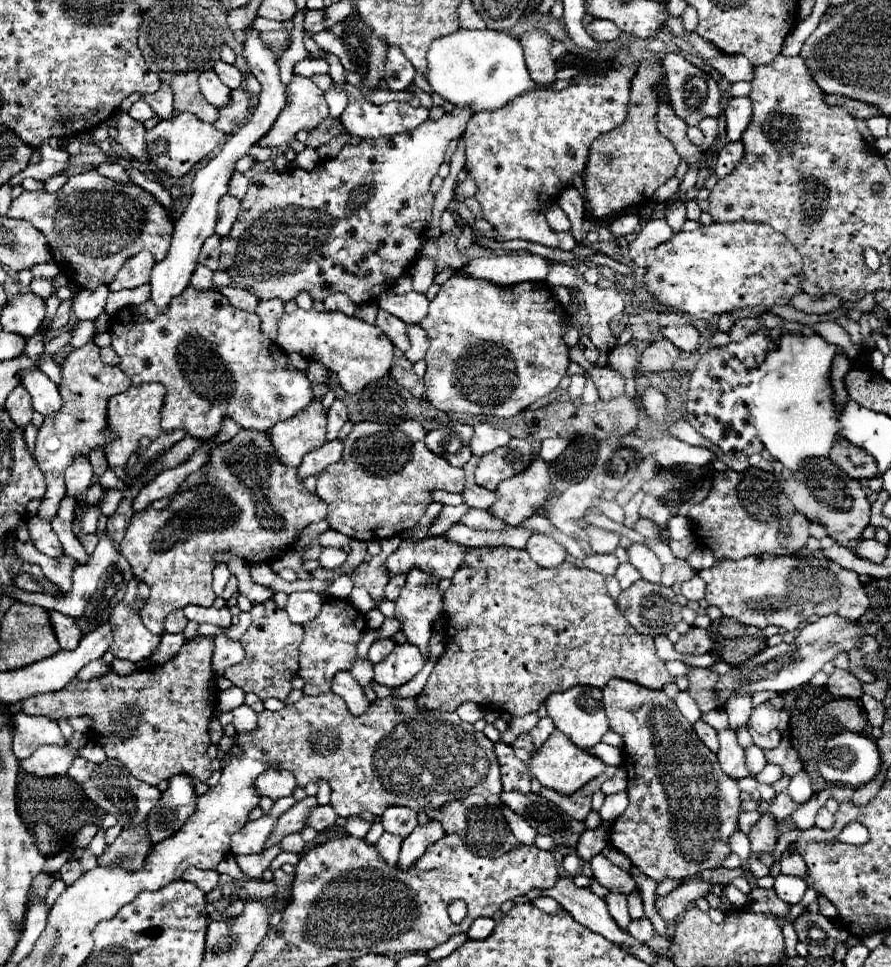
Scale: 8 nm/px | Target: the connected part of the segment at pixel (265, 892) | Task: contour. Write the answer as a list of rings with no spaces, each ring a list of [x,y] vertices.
[[[249,879],[245,889],[247,889],[247,899],[263,899],[263,897],[271,897],[271,893],[275,891],[275,885],[259,879]]]

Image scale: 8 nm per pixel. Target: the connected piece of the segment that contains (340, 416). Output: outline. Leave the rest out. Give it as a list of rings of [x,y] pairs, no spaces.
[[[335,399],[335,403],[331,405],[331,409],[329,409],[327,417],[329,417],[329,425],[327,425],[327,439],[331,441],[331,439],[335,439],[335,437],[339,435],[339,431],[341,431],[341,427],[343,427],[343,423],[349,419],[349,417],[347,417],[347,407],[345,407],[339,399]]]

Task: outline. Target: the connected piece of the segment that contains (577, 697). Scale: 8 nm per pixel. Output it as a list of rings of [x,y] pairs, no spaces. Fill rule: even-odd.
[[[577,685],[567,691],[551,693],[545,701],[545,707],[547,707],[547,715],[553,719],[555,727],[559,731],[563,731],[575,745],[579,745],[583,749],[597,745],[601,741],[603,733],[609,731],[609,721],[605,717],[605,709],[603,709],[603,701],[601,701],[601,689],[597,689],[597,687]]]

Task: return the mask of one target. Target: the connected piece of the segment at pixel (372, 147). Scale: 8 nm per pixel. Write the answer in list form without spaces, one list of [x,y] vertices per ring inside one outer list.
[[[453,109],[453,113],[443,115],[439,121],[427,119],[423,125],[415,127],[413,131],[397,133],[397,135],[391,135],[391,137],[367,139],[367,141],[361,141],[359,145],[345,145],[335,159],[319,161],[313,171],[305,171],[305,169],[295,167],[295,169],[287,169],[283,173],[277,173],[277,171],[261,171],[261,173],[253,175],[251,177],[251,189],[241,199],[241,211],[239,211],[239,217],[237,217],[233,229],[229,231],[227,237],[221,237],[221,263],[219,263],[219,269],[213,273],[213,285],[215,285],[215,289],[227,285],[227,287],[237,287],[237,289],[247,289],[247,291],[255,293],[259,299],[273,299],[273,297],[277,297],[281,301],[291,301],[301,291],[309,293],[311,299],[323,301],[327,295],[341,291],[341,293],[349,295],[349,299],[353,303],[357,303],[357,305],[359,303],[375,301],[379,295],[391,291],[393,285],[395,285],[395,281],[409,271],[409,265],[413,265],[413,261],[415,261],[415,257],[419,255],[419,249],[421,249],[423,233],[411,229],[411,223],[423,221],[423,223],[427,223],[427,229],[431,229],[435,197],[429,191],[429,183],[437,175],[439,165],[443,163],[445,149],[447,149],[449,141],[461,137],[461,133],[465,131],[465,125],[467,125],[469,117],[471,117],[471,113],[467,113],[467,109]]]

